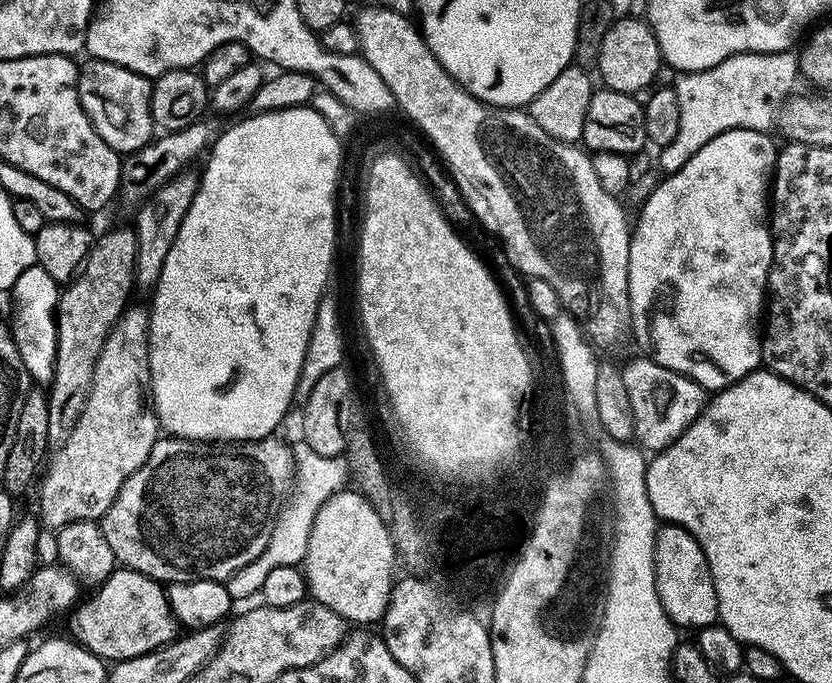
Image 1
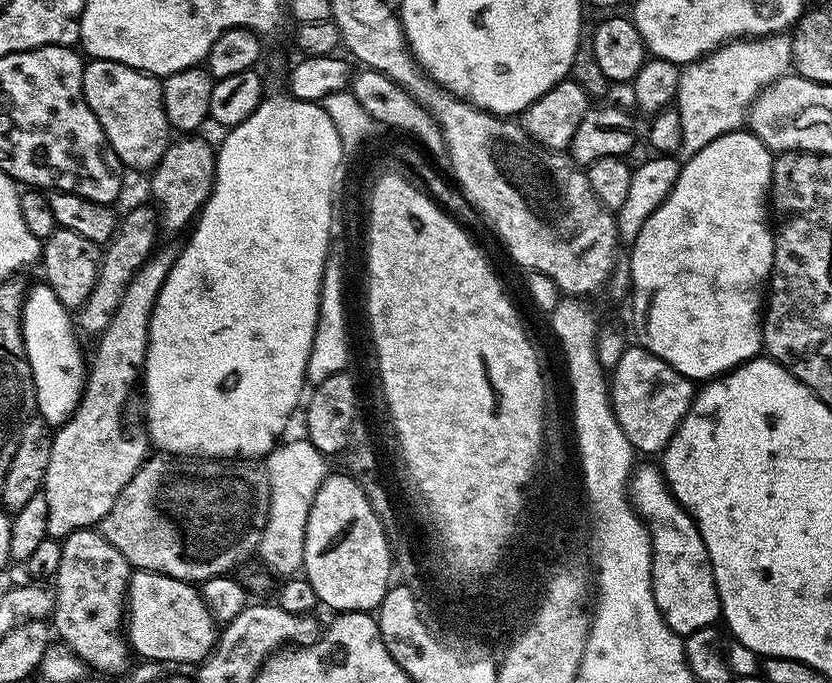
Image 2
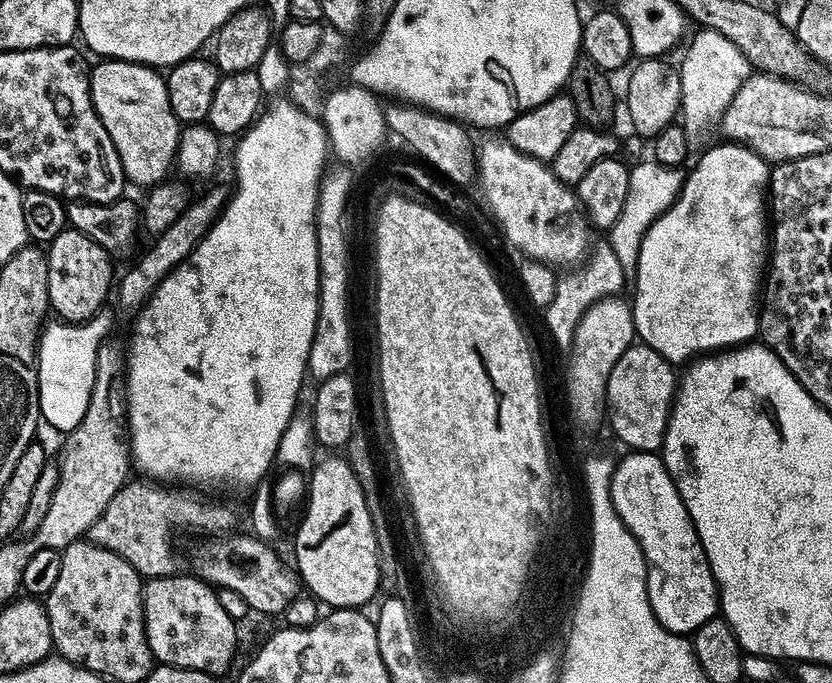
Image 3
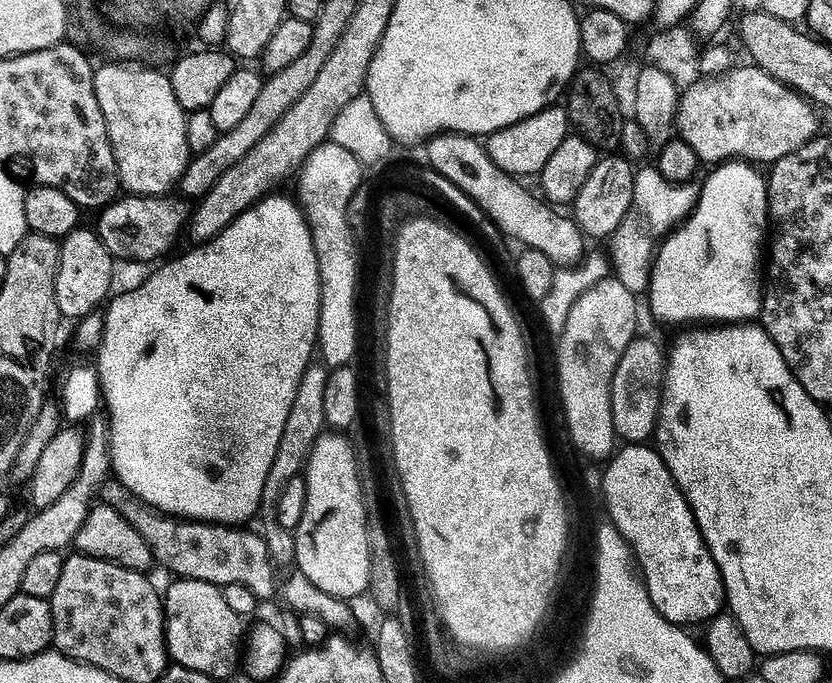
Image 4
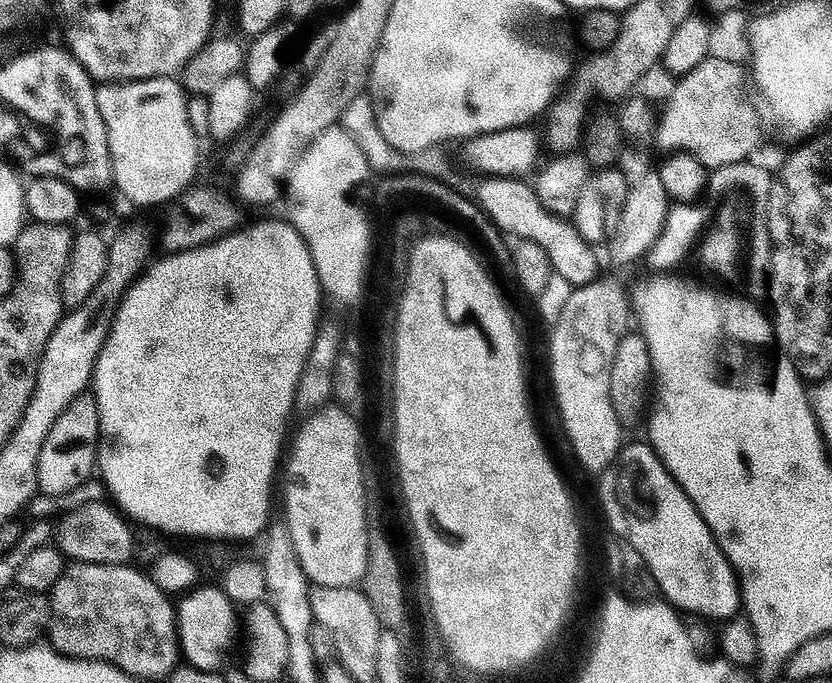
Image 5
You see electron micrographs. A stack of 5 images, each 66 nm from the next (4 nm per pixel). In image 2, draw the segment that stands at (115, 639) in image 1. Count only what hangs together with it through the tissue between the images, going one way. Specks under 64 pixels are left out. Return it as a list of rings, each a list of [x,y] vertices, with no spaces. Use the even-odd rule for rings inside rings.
[[[136,570],[132,574],[128,599],[130,627],[126,635],[133,653],[141,661],[155,662],[161,666],[167,664],[200,666],[215,651],[218,625],[210,614],[199,587],[169,576]]]

